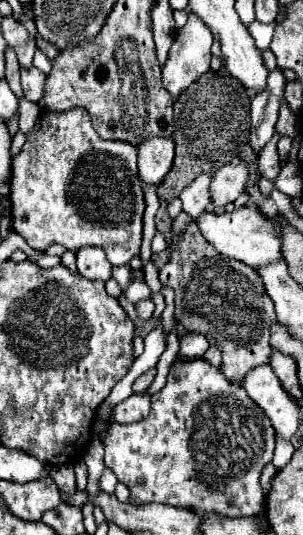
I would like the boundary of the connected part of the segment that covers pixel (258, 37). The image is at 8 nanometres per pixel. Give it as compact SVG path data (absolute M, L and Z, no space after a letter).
M251 22L247 28L251 32L251 36L255 38L255 44L261 48L261 50L267 50L269 44L271 44L271 38L275 32L275 26L277 22L271 22L271 24L261 24L261 22Z

